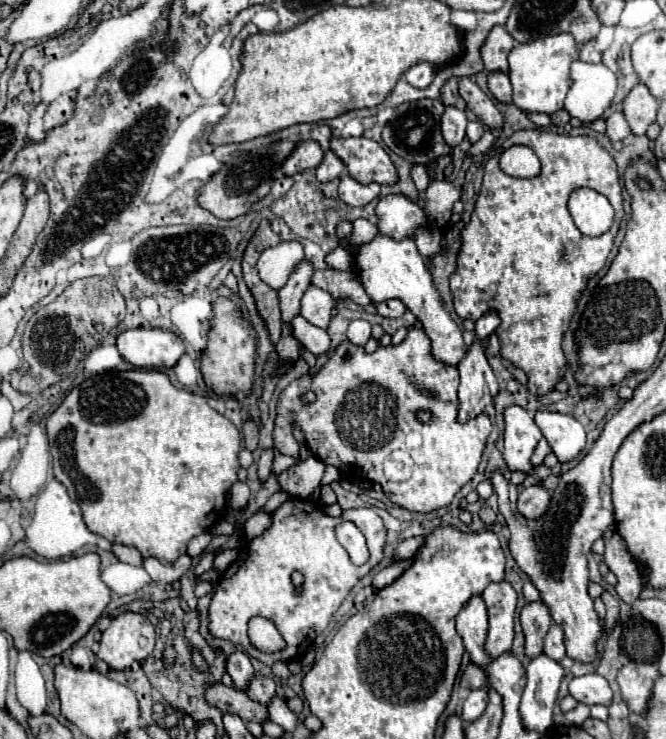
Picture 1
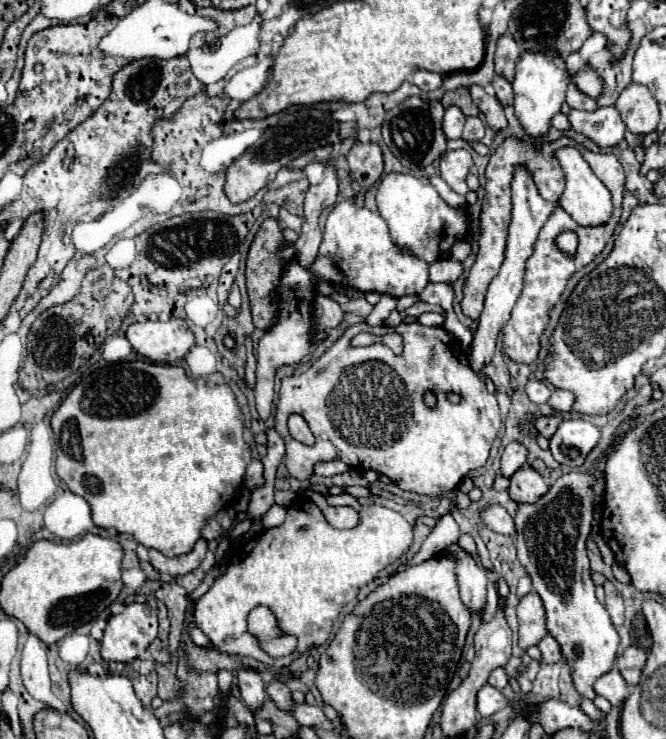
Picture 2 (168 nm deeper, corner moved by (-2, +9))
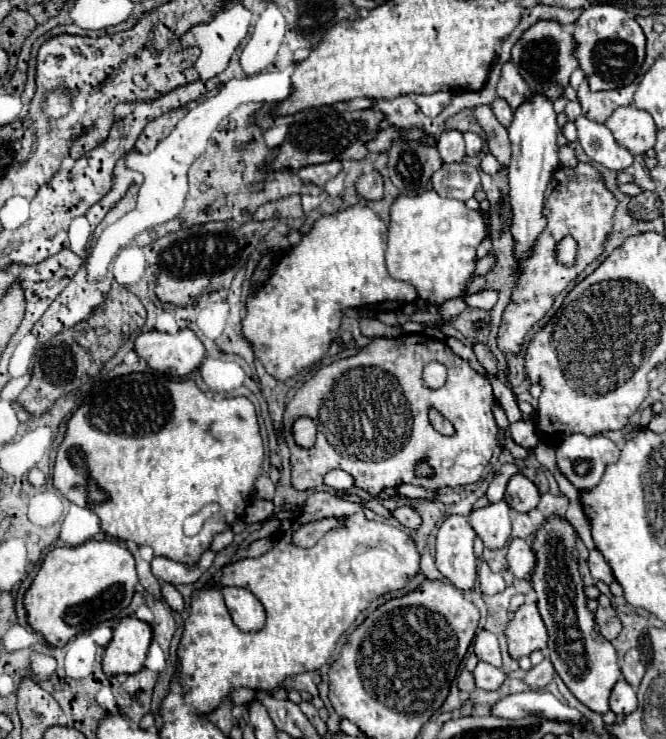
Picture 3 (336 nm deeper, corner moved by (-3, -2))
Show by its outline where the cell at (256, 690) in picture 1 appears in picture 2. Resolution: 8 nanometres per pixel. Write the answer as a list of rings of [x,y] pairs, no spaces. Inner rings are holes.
[[[272,679],[270,683],[266,683],[266,693],[268,697],[282,709],[282,711],[288,711],[292,707],[292,697],[290,697],[290,689],[278,681],[278,679]]]

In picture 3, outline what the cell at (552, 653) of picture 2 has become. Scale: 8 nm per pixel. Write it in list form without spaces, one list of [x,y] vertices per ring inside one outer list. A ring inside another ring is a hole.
[[[545,658],[541,664],[533,666],[527,676],[525,676],[525,684],[531,686],[531,688],[545,688],[555,676],[555,668],[551,664],[549,658]]]

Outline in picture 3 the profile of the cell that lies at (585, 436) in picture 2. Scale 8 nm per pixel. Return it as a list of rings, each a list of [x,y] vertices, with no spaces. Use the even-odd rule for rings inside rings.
[[[571,434],[557,446],[557,464],[565,478],[579,490],[587,490],[599,484],[605,466],[613,464],[621,450],[605,436],[587,438],[583,434]]]

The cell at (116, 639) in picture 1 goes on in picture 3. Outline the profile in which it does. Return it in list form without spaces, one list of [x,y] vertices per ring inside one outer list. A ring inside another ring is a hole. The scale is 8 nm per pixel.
[[[135,616],[123,618],[115,630],[103,656],[105,674],[137,674],[151,644],[151,626]]]

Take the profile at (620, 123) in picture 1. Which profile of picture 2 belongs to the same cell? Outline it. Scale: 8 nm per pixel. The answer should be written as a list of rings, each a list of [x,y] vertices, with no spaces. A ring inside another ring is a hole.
[[[600,107],[594,113],[574,109],[570,111],[568,121],[578,133],[584,133],[600,147],[618,145],[626,133],[626,125],[620,113],[616,113],[616,107]]]

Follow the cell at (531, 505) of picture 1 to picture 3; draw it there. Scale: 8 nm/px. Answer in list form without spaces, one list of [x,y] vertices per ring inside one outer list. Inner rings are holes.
[[[515,474],[509,480],[507,490],[505,490],[505,502],[513,510],[529,512],[539,504],[539,498],[541,498],[541,494],[539,494],[537,486],[529,478],[525,478],[523,474]]]

